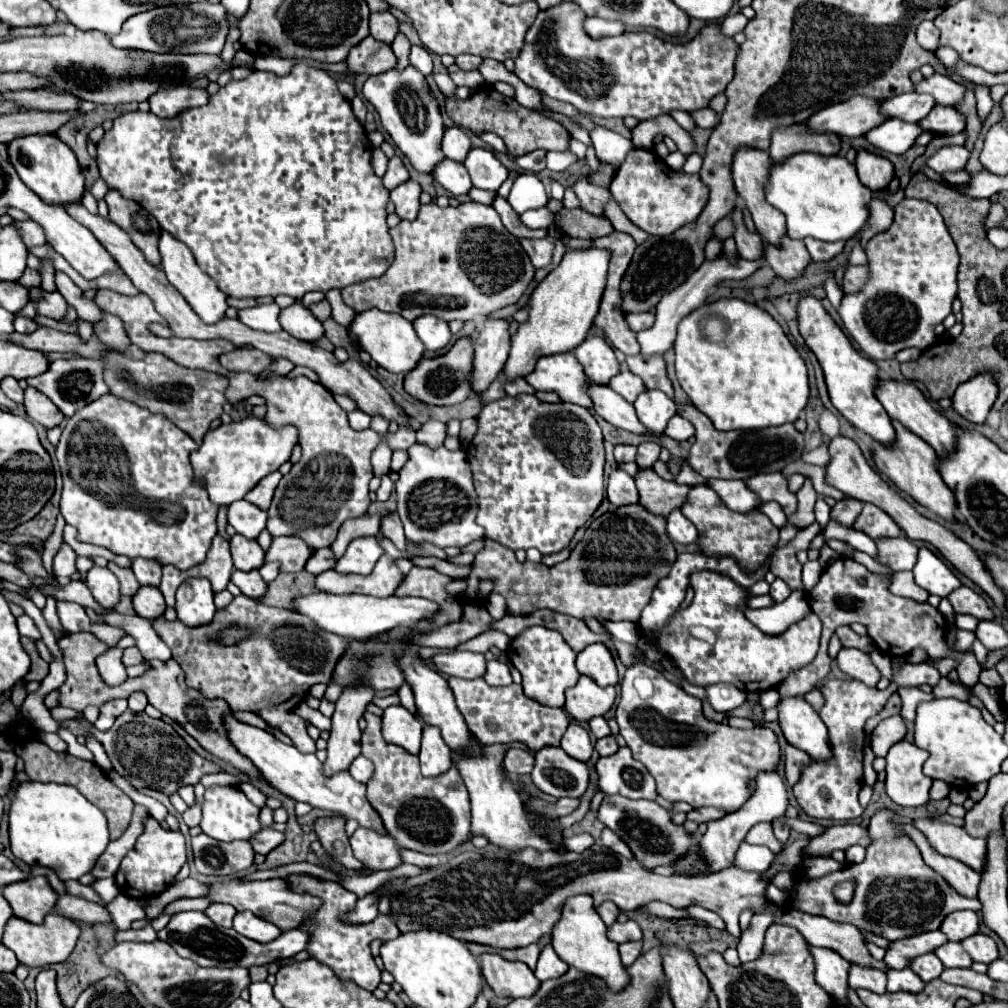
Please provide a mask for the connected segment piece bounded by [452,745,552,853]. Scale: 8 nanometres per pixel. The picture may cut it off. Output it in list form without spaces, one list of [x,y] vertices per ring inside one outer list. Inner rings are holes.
[[[490,745],[490,747],[482,747],[482,755],[480,757],[464,757],[460,753],[452,753],[460,775],[464,777],[464,783],[468,787],[470,793],[470,801],[472,801],[472,829],[470,829],[470,837],[474,835],[484,835],[492,845],[510,851],[510,853],[518,853],[524,849],[536,849],[536,851],[548,851],[552,849],[550,841],[538,837],[532,831],[532,825],[528,821],[528,817],[524,817],[524,803],[520,801],[518,791],[514,789],[514,785],[504,777],[502,771],[502,757],[504,751],[508,749],[508,745]]]

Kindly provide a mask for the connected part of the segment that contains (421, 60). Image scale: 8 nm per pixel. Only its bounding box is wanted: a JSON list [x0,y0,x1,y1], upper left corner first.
[410,45,432,75]

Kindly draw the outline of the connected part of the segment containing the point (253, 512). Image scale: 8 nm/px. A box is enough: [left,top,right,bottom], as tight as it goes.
[228,499,266,539]

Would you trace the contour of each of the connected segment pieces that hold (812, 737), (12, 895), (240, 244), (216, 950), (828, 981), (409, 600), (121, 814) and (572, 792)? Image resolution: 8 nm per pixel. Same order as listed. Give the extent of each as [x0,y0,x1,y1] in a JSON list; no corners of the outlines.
[[778,697,828,757],[2,877,58,923],[96,65,394,299],[158,911,308,967],[808,945,848,1005],[292,593,438,639],[14,739,134,839],[532,747,588,797]]

